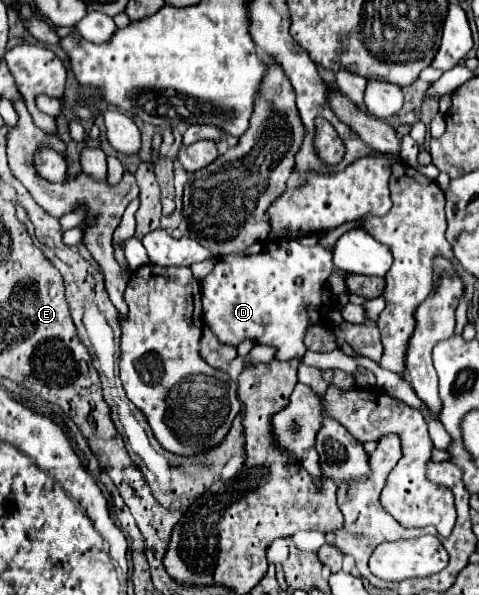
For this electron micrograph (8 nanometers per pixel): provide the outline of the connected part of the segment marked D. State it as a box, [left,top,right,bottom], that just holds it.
[202,240,334,360]

